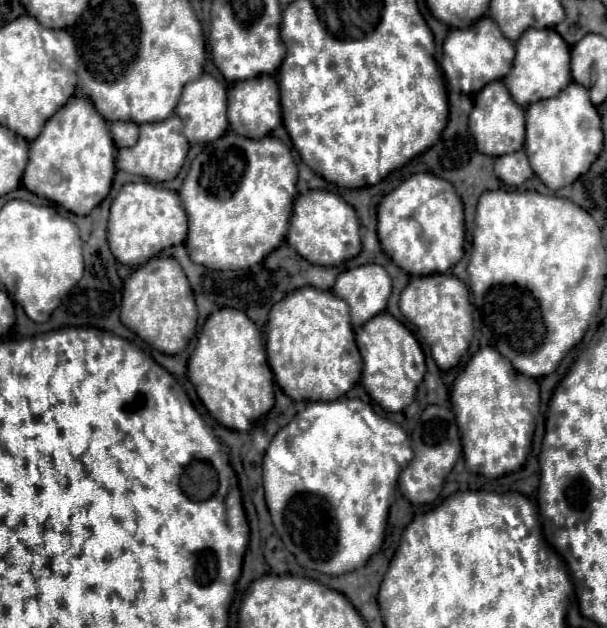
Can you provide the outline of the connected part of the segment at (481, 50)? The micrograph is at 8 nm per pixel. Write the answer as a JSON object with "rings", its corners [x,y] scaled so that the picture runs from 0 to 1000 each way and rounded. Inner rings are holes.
{"rings":[[[799,25],[796,32],[789,32],[789,38],[769,48],[743,48],[730,67],[730,86],[746,99],[746,105],[759,121],[759,146],[783,150],[799,134],[829,124],[842,111],[848,92],[848,70],[825,54],[812,29]]]}

